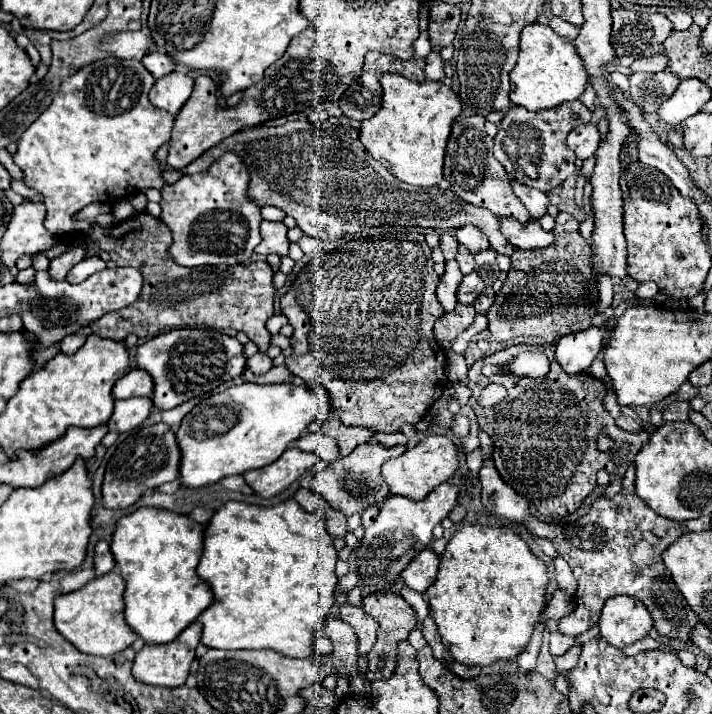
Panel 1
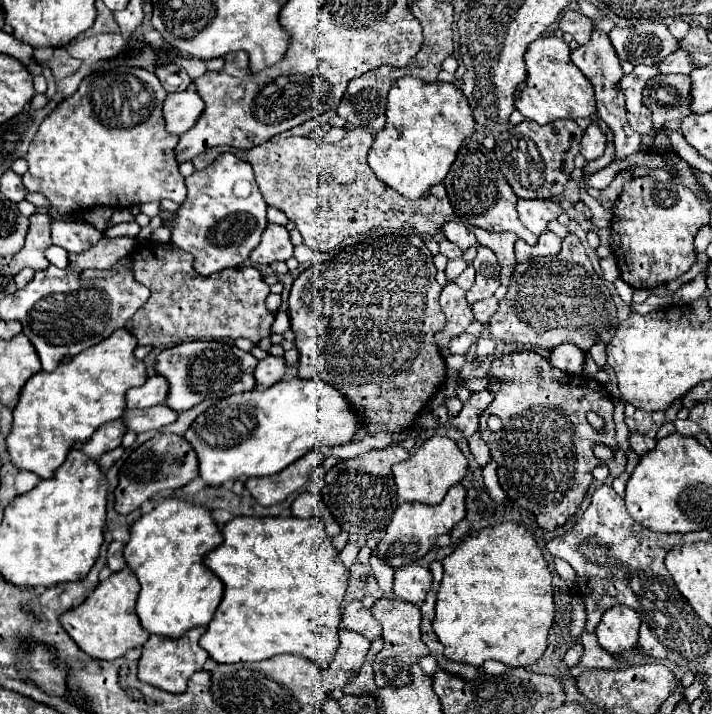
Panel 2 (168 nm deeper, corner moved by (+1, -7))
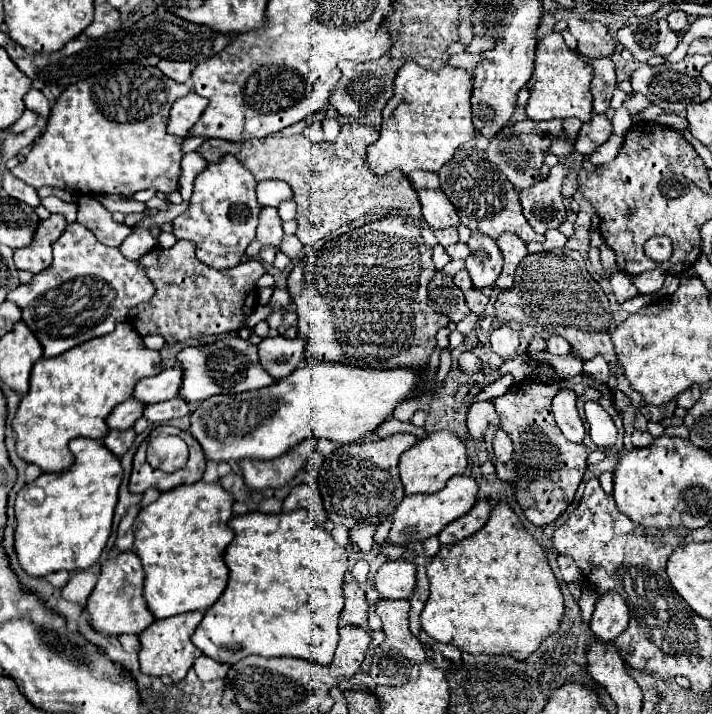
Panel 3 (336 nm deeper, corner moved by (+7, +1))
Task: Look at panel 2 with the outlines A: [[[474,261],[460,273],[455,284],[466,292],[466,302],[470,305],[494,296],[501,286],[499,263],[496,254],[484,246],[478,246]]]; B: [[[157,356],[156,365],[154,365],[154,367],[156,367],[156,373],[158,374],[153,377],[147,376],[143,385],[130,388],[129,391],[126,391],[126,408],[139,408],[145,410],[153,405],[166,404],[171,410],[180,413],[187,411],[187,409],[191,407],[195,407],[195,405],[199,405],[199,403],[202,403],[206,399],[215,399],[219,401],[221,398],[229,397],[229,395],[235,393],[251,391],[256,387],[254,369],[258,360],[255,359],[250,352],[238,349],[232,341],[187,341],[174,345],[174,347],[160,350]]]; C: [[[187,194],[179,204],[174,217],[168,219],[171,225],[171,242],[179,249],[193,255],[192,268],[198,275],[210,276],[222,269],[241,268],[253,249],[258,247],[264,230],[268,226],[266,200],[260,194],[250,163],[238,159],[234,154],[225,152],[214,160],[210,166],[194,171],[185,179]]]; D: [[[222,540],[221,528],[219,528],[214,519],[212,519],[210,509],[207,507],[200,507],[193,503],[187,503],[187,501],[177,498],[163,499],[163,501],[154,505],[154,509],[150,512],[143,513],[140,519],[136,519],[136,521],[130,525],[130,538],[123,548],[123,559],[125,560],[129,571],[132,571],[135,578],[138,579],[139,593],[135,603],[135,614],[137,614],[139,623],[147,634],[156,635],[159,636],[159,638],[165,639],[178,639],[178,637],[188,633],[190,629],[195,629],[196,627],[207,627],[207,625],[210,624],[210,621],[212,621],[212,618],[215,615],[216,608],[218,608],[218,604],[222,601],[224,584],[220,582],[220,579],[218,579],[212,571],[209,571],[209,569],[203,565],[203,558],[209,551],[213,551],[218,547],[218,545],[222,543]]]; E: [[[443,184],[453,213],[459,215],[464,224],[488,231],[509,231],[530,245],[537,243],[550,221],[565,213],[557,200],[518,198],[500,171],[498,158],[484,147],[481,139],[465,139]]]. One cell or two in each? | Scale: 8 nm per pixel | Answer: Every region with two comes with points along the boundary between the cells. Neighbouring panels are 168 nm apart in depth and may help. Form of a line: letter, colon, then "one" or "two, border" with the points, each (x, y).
A: two, border (471, 263), (474, 267), (474, 280), (465, 291)
B: two, border (157, 374), (167, 383), (165, 403)
C: one
D: one
E: two, border (519, 198), (516, 201), (516, 212), (519, 220), (537, 236)

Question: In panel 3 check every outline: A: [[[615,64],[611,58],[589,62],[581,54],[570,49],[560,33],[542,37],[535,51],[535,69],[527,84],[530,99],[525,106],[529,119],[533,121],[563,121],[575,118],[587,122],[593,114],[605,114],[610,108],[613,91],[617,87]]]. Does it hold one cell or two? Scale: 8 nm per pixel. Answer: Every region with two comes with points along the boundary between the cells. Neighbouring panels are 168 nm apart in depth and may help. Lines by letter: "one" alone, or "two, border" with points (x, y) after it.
A: two, border (591, 62), (593, 73), (590, 91), (592, 95), (592, 110), (594, 112)

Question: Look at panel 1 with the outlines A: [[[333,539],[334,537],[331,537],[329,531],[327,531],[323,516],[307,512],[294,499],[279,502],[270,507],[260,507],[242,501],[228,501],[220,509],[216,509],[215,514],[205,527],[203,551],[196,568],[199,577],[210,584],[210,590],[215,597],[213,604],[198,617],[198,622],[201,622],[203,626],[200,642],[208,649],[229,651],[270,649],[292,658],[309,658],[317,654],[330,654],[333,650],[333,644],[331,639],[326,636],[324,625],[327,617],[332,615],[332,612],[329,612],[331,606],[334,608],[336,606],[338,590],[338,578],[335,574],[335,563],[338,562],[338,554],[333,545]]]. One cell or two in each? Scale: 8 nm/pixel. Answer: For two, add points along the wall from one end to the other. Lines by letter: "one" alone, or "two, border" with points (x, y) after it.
A: one

